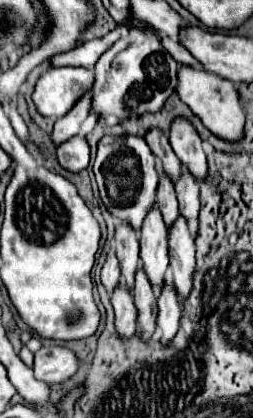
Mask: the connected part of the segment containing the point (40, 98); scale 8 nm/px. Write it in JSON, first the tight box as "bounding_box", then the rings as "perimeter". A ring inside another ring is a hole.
{"bounding_box":[33,67,93,117],"perimeter":[[[51,67],[35,83],[33,103],[43,117],[63,117],[93,85],[93,73],[83,67]]]}

